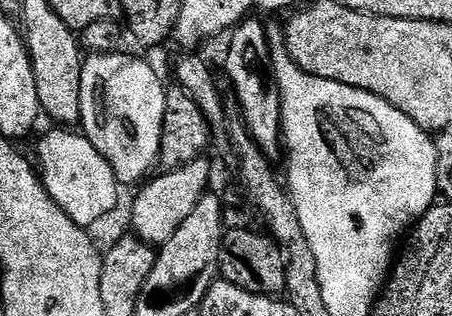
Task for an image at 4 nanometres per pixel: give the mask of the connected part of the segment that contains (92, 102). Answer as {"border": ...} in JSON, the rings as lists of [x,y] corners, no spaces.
{"border":[[[130,53],[85,56],[80,96],[82,133],[110,163],[119,184],[124,187],[143,182],[153,172],[151,169],[157,168],[162,119],[166,115],[166,84],[150,62],[131,57]]]}

